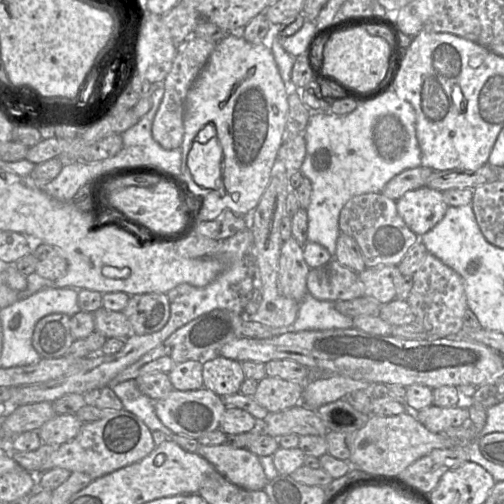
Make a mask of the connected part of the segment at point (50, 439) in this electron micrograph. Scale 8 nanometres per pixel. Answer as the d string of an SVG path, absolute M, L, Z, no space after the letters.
M56 415L44 423L37 432L44 444L60 446L74 439L83 424L76 415Z

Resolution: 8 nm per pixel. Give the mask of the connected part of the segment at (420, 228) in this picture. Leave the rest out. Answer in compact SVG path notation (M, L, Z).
M427 186L408 191L396 201L396 206L400 217L418 237L433 229L449 207L443 192Z

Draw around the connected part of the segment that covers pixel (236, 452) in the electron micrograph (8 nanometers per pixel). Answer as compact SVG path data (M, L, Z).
M226 444L200 445L196 453L211 463L223 477L243 489L252 491L262 490L268 482L260 463L260 457L246 448L233 448Z

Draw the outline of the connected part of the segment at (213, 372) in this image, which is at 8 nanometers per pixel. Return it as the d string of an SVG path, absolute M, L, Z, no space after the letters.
M217 355L203 362L204 387L220 397L237 394L245 380L239 361Z

